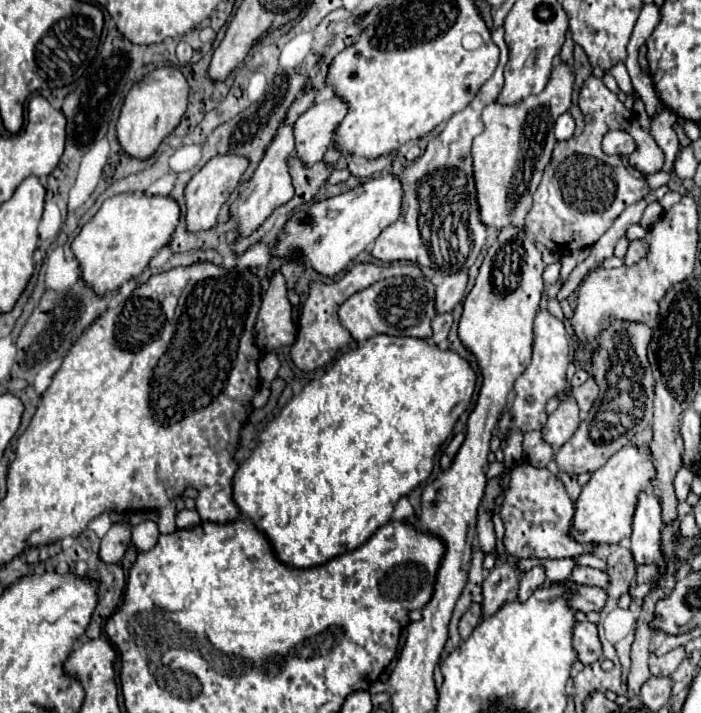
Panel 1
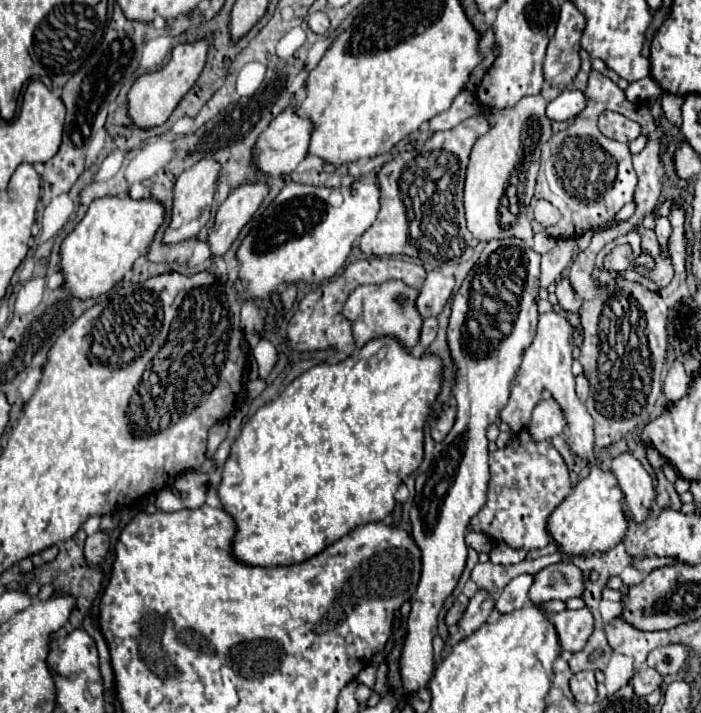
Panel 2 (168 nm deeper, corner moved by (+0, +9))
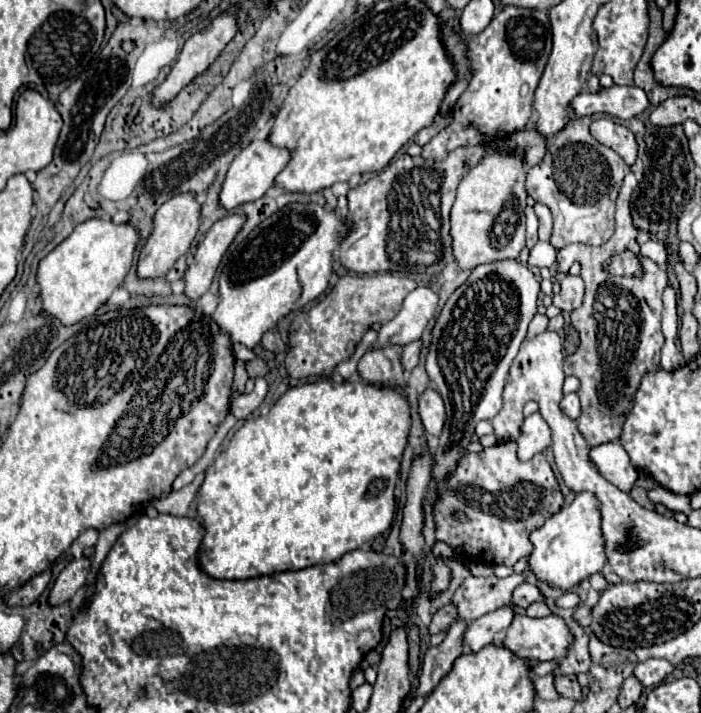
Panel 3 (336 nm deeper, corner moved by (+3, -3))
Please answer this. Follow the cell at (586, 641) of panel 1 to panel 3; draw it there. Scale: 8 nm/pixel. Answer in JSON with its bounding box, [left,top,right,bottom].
[503,614,571,660]

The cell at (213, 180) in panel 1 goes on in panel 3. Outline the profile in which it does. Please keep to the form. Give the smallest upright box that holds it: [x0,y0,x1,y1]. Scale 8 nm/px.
[137,194,201,280]

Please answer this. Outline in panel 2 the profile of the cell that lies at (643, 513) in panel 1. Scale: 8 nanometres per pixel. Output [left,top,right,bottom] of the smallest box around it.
[612,452,656,520]

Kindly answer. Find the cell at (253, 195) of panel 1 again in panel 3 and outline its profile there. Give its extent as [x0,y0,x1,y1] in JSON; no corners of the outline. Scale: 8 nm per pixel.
[183,214,245,302]

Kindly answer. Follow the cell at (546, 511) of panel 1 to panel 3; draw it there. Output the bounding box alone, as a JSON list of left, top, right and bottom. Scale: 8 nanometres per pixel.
[433,442,563,566]

